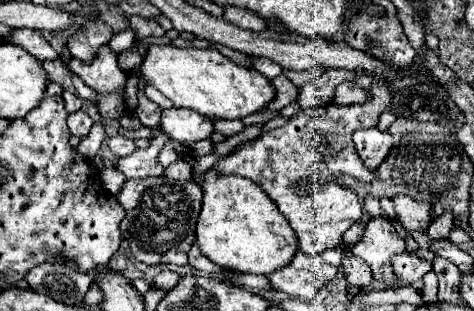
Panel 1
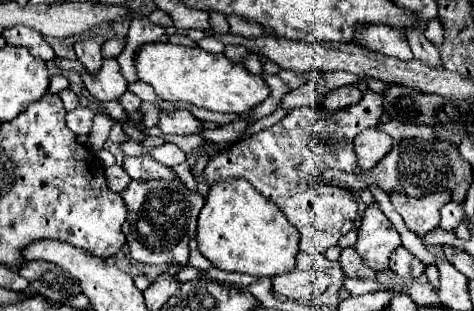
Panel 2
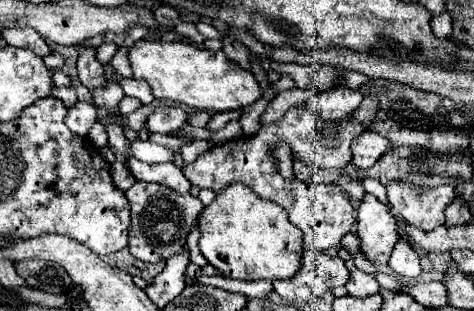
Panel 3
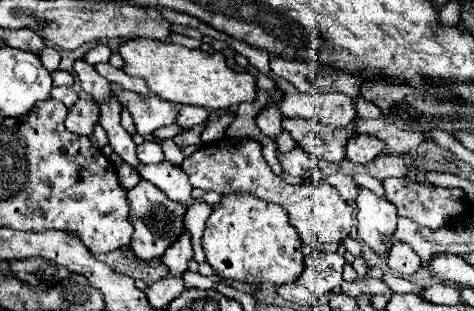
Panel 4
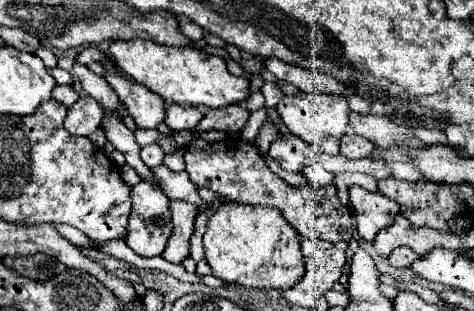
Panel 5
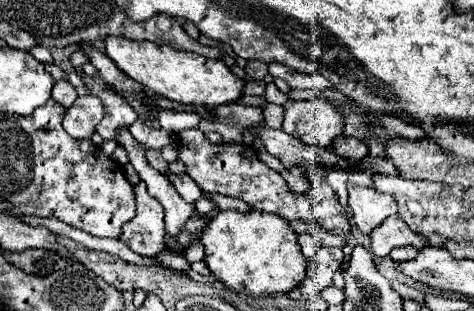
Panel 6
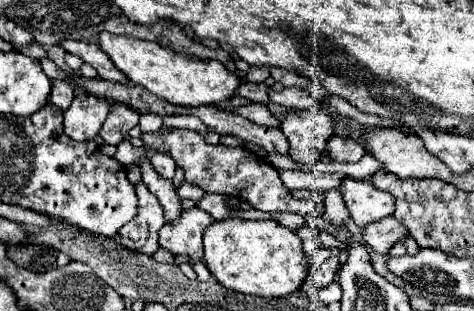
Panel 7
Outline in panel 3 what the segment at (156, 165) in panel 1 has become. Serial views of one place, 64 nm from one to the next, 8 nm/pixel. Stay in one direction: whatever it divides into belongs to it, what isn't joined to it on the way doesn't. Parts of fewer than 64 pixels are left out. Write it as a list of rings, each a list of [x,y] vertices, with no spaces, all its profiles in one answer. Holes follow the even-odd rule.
[[[130,158],[126,164],[128,164],[130,172],[136,176],[136,180],[164,184],[166,188],[172,188],[174,192],[180,192],[180,194],[188,194],[190,192],[188,178],[182,174],[182,170],[178,166],[174,166],[170,162],[146,164],[146,162],[140,162],[136,158]]]

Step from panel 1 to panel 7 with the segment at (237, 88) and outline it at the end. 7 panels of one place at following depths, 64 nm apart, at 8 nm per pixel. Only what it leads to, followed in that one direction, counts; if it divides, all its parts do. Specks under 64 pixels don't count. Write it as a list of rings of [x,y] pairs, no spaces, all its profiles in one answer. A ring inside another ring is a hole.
[[[100,32],[98,44],[128,80],[132,80],[138,86],[144,86],[148,92],[160,96],[162,100],[168,100],[170,104],[180,106],[218,104],[232,98],[236,94],[236,88],[240,86],[240,78],[236,74],[230,74],[226,66],[222,66],[216,60],[200,60],[184,56],[174,50],[162,48],[154,42],[130,36],[112,36],[110,32]]]

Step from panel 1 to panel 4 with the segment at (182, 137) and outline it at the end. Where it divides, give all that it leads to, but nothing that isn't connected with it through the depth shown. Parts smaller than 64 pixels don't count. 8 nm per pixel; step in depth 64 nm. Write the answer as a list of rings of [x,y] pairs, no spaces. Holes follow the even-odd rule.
[[[112,84],[114,96],[120,100],[120,104],[130,110],[136,130],[142,136],[152,134],[160,126],[168,126],[176,118],[176,104],[164,102],[158,96],[140,96],[132,90],[124,90],[120,84]]]

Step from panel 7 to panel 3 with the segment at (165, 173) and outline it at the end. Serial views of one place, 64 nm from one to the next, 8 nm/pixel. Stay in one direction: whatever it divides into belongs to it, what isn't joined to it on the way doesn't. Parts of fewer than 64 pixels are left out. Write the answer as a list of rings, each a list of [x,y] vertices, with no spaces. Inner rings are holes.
[[[146,140],[146,142],[134,142],[132,144],[132,156],[136,160],[148,162],[148,164],[154,164],[154,162],[170,162],[172,160],[172,152],[170,150],[166,150],[160,144],[154,144],[150,140]]]

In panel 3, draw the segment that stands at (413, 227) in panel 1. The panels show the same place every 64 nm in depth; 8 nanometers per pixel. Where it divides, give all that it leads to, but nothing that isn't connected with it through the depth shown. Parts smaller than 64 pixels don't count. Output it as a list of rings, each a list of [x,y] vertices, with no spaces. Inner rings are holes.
[[[392,182],[386,186],[386,192],[392,214],[416,224],[426,232],[444,224],[446,208],[458,198],[452,184],[420,190],[404,182]]]

